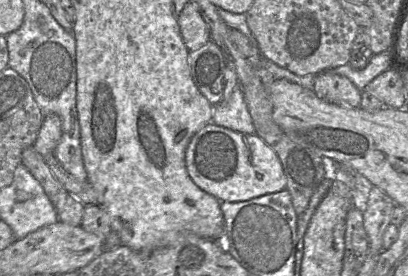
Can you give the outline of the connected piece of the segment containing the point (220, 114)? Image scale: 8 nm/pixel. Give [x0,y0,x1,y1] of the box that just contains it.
[213,85,256,134]

